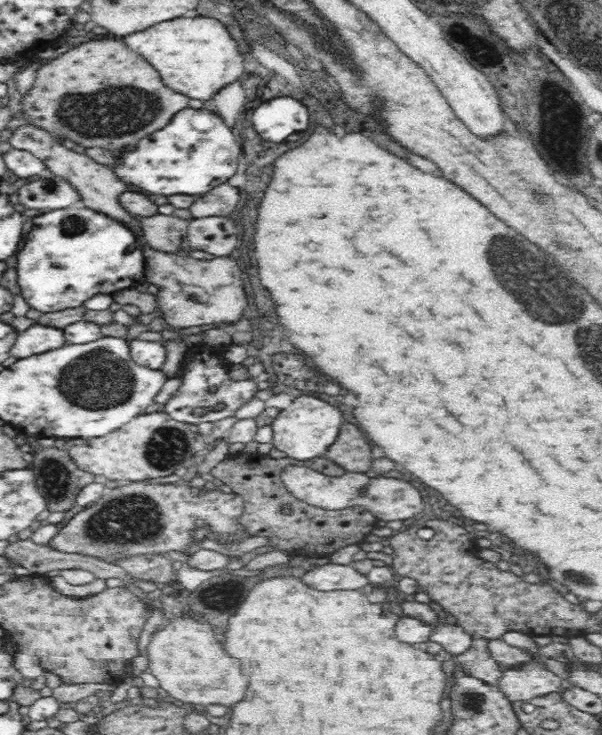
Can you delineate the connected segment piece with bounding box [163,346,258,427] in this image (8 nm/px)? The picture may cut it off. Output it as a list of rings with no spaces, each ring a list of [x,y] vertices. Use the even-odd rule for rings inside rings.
[[[200,346],[187,349],[186,356],[182,361],[182,368],[178,374],[180,384],[177,386],[176,392],[163,402],[163,413],[180,423],[204,424],[204,422],[218,422],[224,418],[232,418],[236,416],[236,412],[245,412],[244,404],[255,406],[256,392],[258,386],[252,380],[238,381],[230,378],[231,363],[222,358],[222,354],[214,354],[214,356],[206,356],[199,354],[208,352]],[[212,386],[217,386],[216,392],[210,392]]]

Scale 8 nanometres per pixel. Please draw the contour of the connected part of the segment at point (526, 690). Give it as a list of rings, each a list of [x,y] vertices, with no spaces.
[[[539,661],[503,671],[495,686],[508,701],[515,703],[560,691],[564,683]]]

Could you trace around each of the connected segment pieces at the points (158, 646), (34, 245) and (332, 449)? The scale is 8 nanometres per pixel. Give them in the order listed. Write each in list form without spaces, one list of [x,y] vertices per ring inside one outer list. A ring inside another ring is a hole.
[[[176,617],[168,620],[162,629],[158,628],[150,636],[146,654],[147,672],[158,680],[163,694],[184,703],[205,706],[221,704],[228,707],[244,698],[248,682],[244,680],[240,666],[236,666],[236,660],[226,656],[212,628],[213,626],[205,621]]]
[[[88,207],[50,210],[34,216],[28,242],[16,256],[20,296],[42,314],[84,306],[97,295],[135,288],[146,274],[143,235],[107,214]]]
[[[344,424],[336,440],[328,447],[324,457],[346,470],[346,472],[368,472],[370,470],[370,444],[354,424]]]

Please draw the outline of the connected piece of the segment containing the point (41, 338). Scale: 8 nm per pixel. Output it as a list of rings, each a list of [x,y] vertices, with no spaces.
[[[32,324],[28,330],[17,334],[10,354],[14,358],[28,358],[32,354],[42,354],[64,346],[64,332],[44,324]]]

